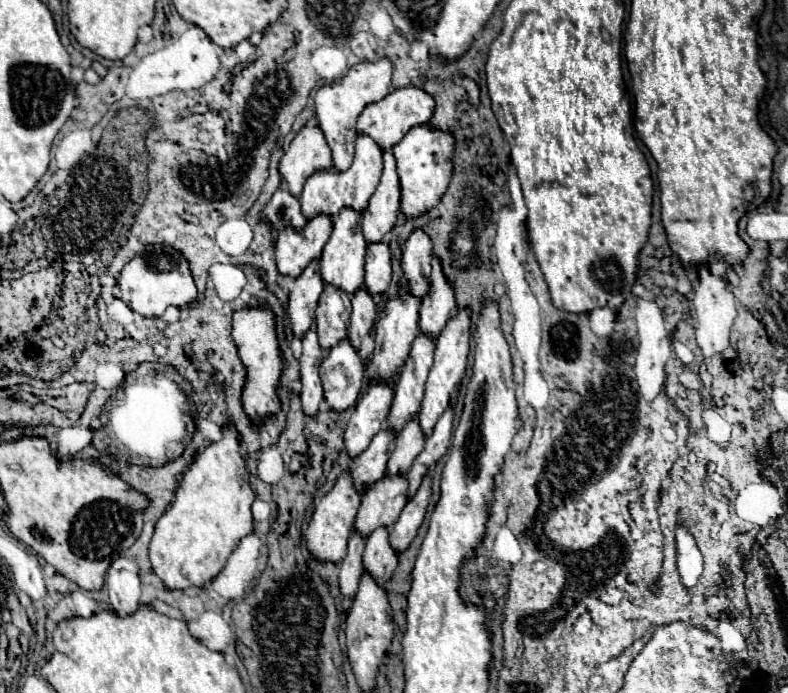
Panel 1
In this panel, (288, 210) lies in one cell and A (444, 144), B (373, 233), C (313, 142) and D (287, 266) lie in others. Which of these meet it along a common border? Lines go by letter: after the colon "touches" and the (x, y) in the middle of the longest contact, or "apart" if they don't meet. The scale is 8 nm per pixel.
A: apart
B: apart
C: touches (290, 191)
D: touches (292, 227)

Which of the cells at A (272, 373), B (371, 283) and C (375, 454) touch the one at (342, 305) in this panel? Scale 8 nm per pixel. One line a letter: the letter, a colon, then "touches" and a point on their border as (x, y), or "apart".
A: apart
B: apart
C: apart

